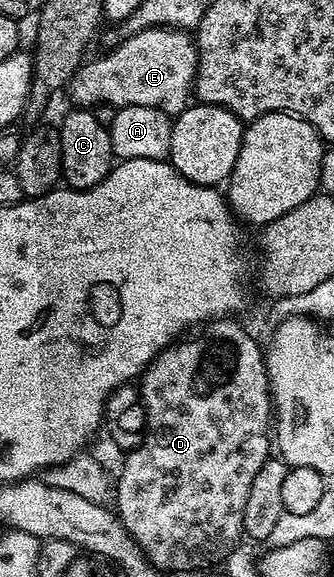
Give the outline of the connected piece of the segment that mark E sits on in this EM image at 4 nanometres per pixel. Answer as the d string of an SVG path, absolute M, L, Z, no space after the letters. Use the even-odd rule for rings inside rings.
M153 26L150 30L130 33L120 46L115 46L104 58L84 61L75 71L69 83L71 98L76 107L95 108L98 102L104 102L107 108L120 106L144 106L157 108L172 116L186 110L193 98L195 73L197 72L198 52L195 51L195 39L188 31L173 30L166 26Z

